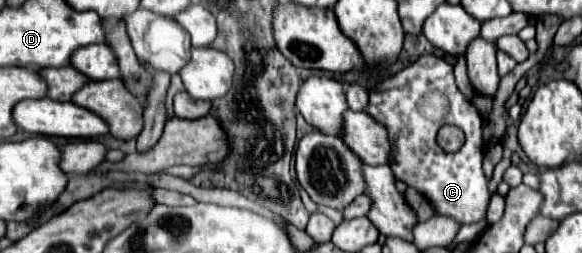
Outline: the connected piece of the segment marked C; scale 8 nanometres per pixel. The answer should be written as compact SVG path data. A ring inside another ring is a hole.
M421 55L415 63L387 79L387 89L371 89L367 113L379 123L383 123L389 131L389 141L393 149L391 169L395 177L405 181L409 187L419 189L435 205L437 215L455 217L461 225L485 219L491 195L481 169L483 119L479 111L473 107L473 103L469 103L457 89L453 79L453 67L447 61L443 61L437 55ZM427 91L441 91L451 101L451 111L441 123L431 123L417 109L417 101ZM445 123L455 125L465 133L465 143L461 151L447 153L437 145L437 131Z

